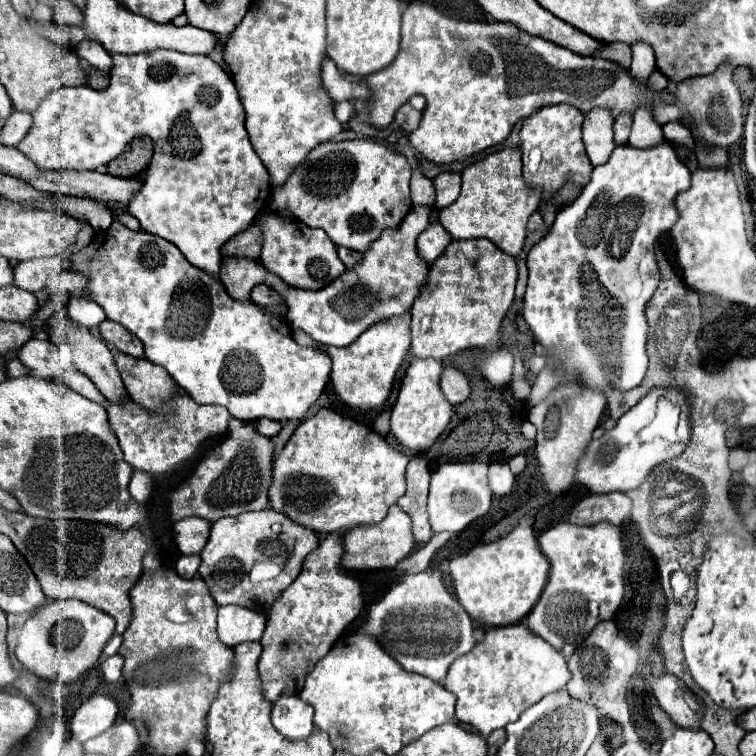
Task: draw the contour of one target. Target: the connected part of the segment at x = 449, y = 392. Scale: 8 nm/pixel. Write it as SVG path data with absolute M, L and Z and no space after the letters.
M451 366L445 368L441 374L441 390L451 404L461 404L471 394L471 386L469 380L465 380L465 374Z

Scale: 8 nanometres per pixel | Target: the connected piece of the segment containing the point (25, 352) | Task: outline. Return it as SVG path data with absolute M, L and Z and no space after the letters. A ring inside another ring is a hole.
M31 338L21 350L19 360L29 368L31 376L37 378L61 378L67 370L73 368L71 348L65 342L49 342Z

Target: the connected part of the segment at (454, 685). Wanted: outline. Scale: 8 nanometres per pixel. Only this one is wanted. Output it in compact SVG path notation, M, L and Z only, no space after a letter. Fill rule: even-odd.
M513 624L513 626L501 626L501 628L489 630L485 634L485 638L481 642L477 642L471 652L457 658L451 664L443 686L451 694L457 696L455 718L463 724L473 726L481 736L487 738L493 730L505 728L507 724L517 720L523 710L537 704L537 700L541 700L543 696L563 690L565 684L569 682L569 676L571 674L567 670L565 658L551 644L547 644L543 638L529 632L529 628L525 624Z

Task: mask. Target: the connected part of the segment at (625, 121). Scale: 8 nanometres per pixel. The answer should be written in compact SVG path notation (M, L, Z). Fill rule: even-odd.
M623 112L619 118L615 118L615 142L617 144L627 144L627 134L631 132L631 114Z

